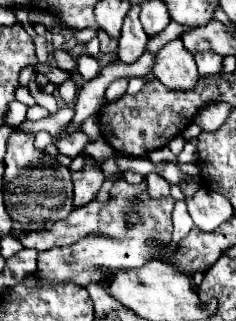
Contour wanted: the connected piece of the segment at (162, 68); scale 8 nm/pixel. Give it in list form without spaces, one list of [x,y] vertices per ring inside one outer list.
[[[172,40],[166,46],[162,46],[156,54],[154,54],[154,68],[152,68],[154,76],[166,86],[166,88],[192,88],[196,86],[196,80],[200,78],[198,70],[196,70],[196,62],[192,52],[188,52],[182,44],[182,40]]]

